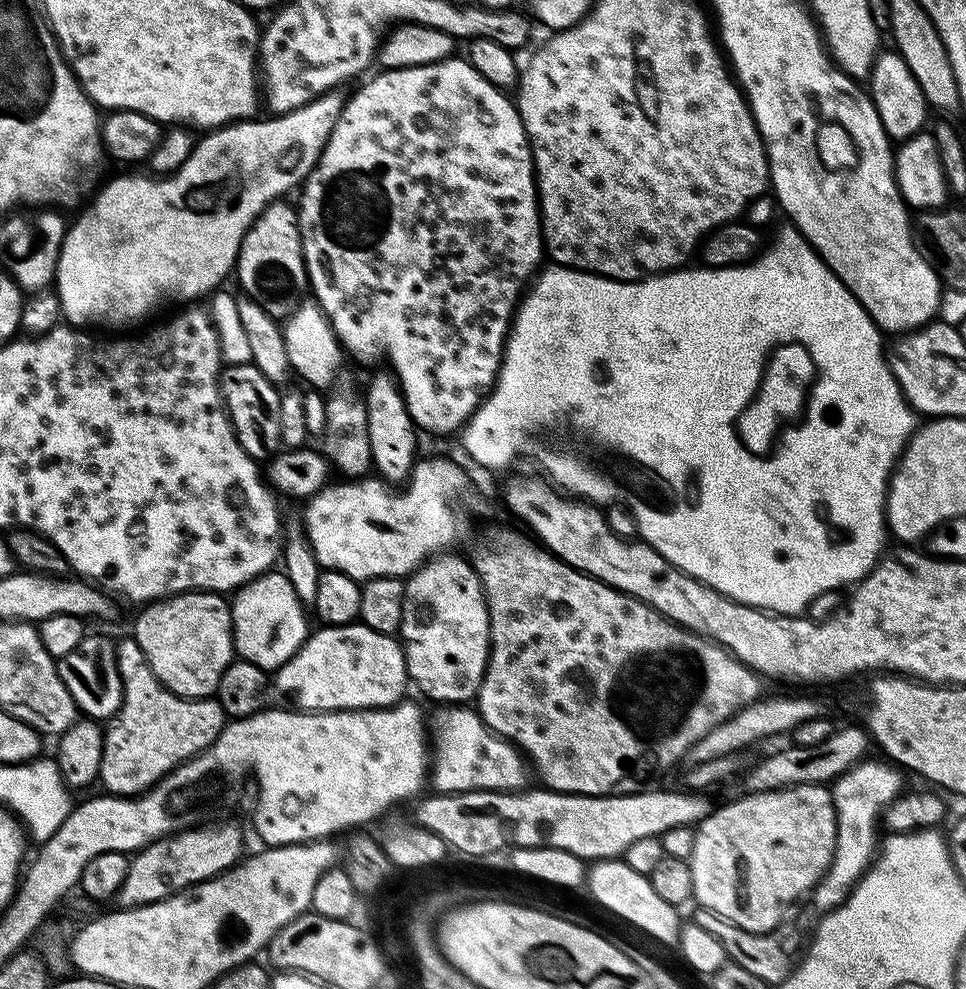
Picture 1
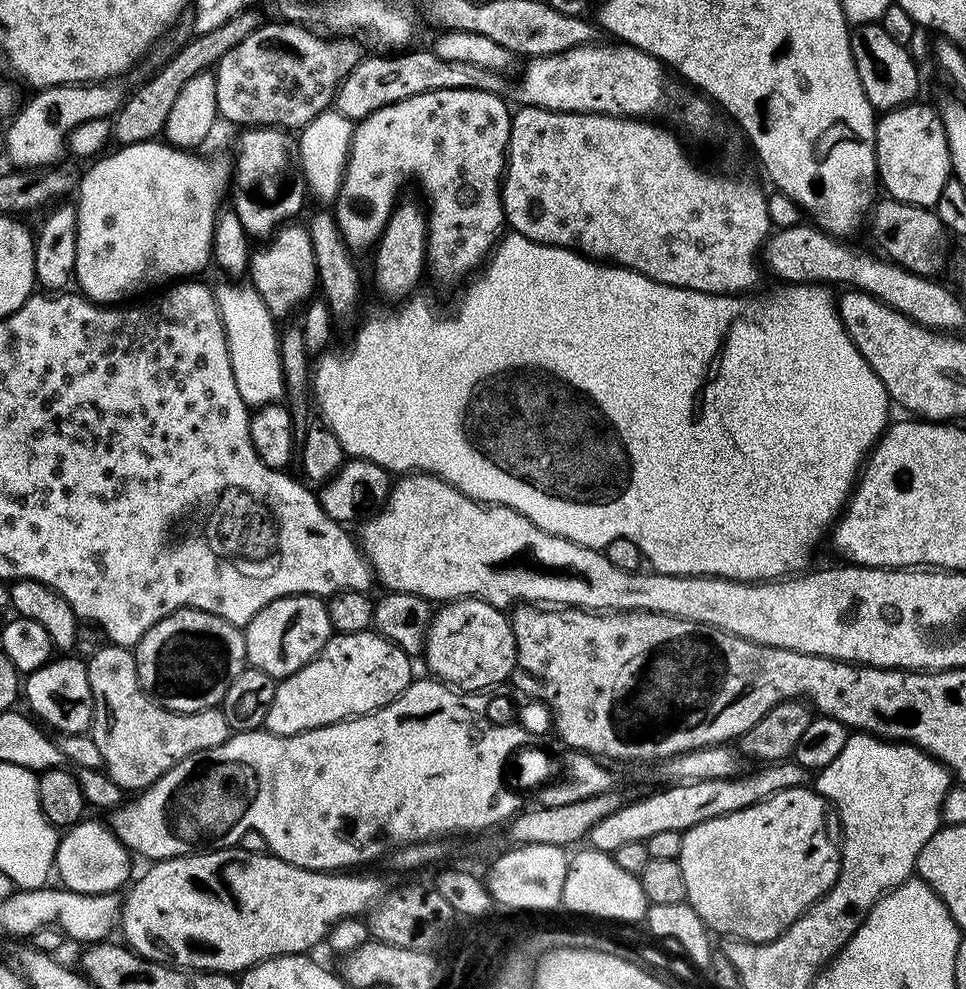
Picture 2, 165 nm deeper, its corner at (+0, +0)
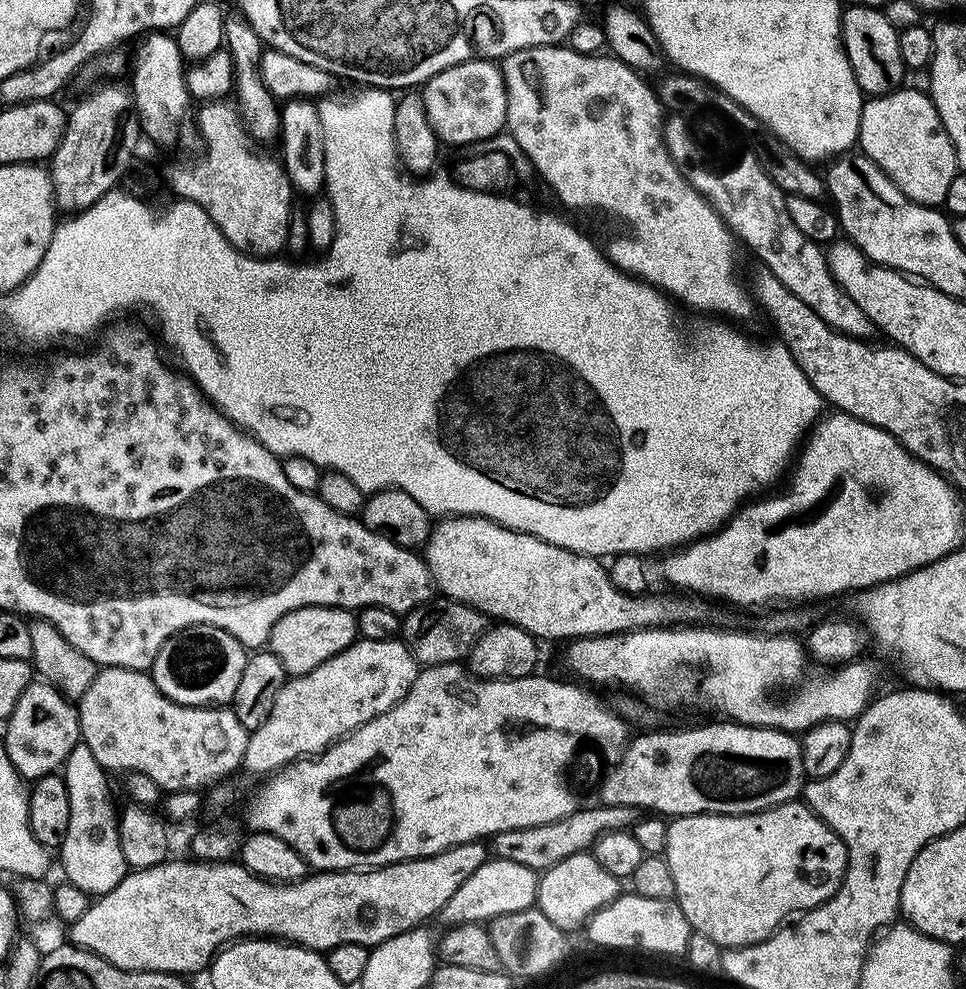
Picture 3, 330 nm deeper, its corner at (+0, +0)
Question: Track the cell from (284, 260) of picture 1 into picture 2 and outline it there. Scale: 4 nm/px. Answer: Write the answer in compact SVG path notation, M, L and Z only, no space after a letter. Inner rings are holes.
M248 126L243 129L234 155L234 183L230 188L231 207L238 214L249 237L271 237L277 228L295 221L304 208L306 185L294 151L291 131L275 126Z

